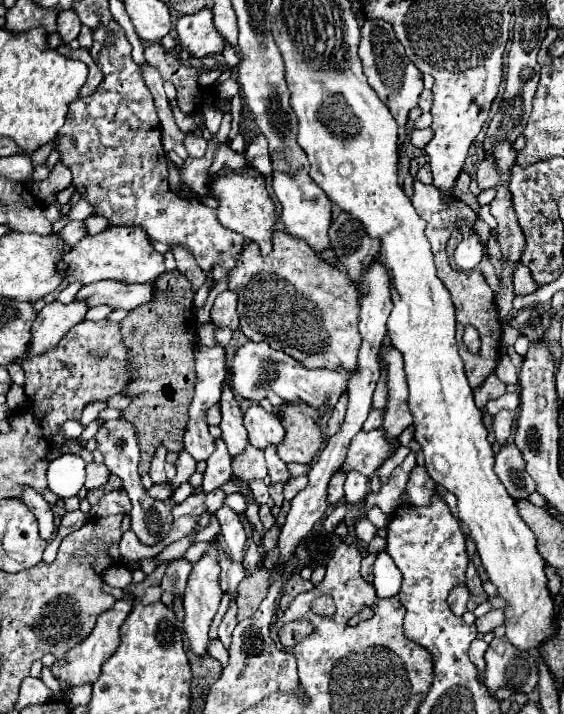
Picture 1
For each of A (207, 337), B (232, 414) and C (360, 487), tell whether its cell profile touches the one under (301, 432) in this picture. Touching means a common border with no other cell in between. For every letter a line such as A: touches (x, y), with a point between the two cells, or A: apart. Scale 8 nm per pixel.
A: apart
B: apart
C: apart

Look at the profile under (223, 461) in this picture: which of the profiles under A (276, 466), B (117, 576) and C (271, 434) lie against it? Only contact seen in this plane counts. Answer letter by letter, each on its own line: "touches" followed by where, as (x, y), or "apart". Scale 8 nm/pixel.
A: apart
B: apart
C: apart

